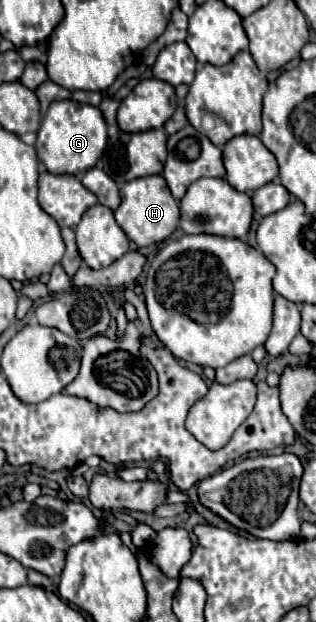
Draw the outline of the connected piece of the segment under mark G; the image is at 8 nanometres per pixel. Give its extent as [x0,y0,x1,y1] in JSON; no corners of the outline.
[37,100,107,176]

